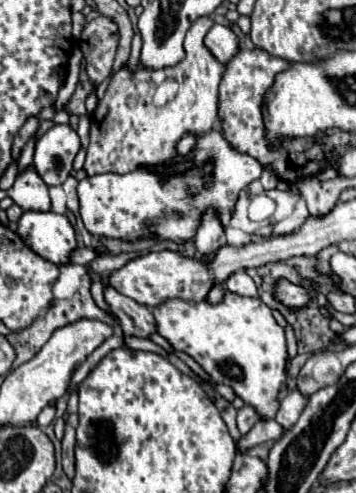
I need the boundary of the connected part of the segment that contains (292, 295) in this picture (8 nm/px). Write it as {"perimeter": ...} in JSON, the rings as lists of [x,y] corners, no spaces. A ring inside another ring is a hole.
{"perimeter":[[[279,279],[275,285],[275,299],[279,303],[283,303],[289,311],[299,311],[305,309],[311,301],[315,301],[315,297],[309,293],[309,289],[305,289],[303,285],[295,285],[287,279]]]}

